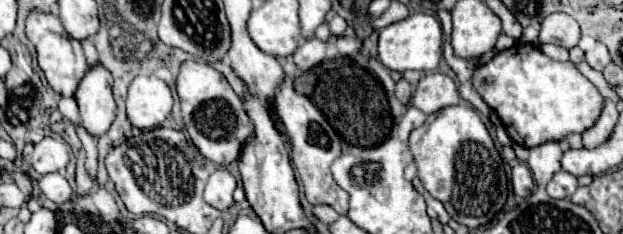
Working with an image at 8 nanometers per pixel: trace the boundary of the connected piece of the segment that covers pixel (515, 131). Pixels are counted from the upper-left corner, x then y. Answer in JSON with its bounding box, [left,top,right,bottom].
[473,45,605,149]

